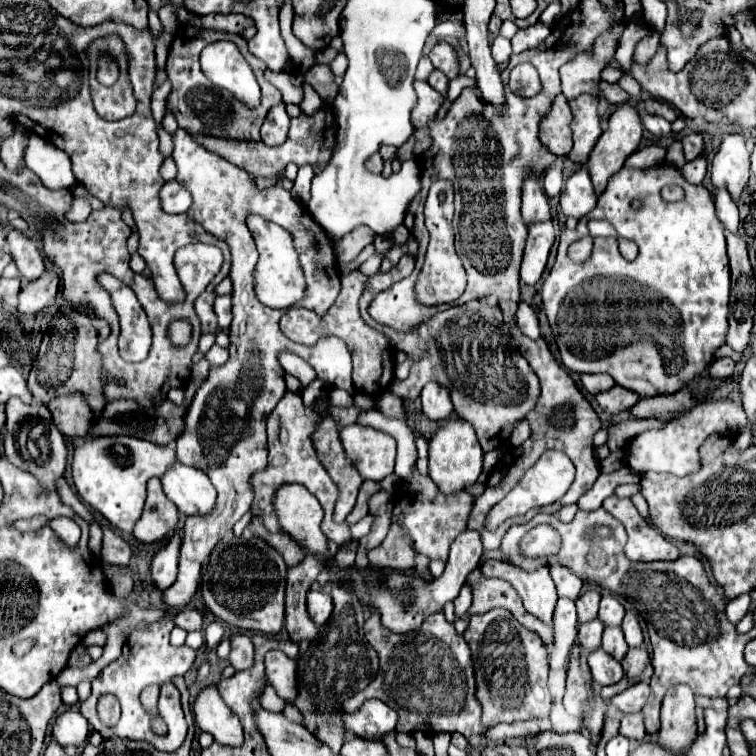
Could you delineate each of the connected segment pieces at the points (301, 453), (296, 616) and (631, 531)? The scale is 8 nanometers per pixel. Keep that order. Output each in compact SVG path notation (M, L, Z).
M286 392L282 396L282 400L276 404L276 408L272 410L270 418L268 418L268 468L264 472L258 472L252 478L252 486L254 486L254 502L252 502L252 512L262 514L262 522L270 532L282 532L282 528L278 528L278 518L274 516L274 492L282 486L282 484L302 484L304 488L308 488L308 492L312 496L318 498L320 506L324 508L324 520L322 520L322 532L326 538L344 544L346 540L350 540L350 526L346 522L336 524L332 520L334 514L334 502L338 496L338 488L336 484L330 480L328 472L324 470L324 466L320 464L316 450L310 442L310 434L314 432L316 426L316 416L312 414L312 408L304 408L302 398L294 392Z
M306 556L298 566L288 568L286 584L286 630L292 642L314 640L318 634L316 624L306 612L306 594L316 582L316 576L322 570L322 560L316 556Z
M610 496L604 500L604 508L614 514L628 532L626 556L630 560L654 562L654 560L676 560L678 548L666 540L656 528L646 524L646 520L638 514L630 498Z

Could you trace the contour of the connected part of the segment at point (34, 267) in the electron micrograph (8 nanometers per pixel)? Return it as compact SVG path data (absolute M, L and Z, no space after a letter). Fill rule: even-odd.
M10 230L6 240L20 274L28 282L40 278L44 274L44 258L42 258L42 252L38 250L38 244L18 230Z

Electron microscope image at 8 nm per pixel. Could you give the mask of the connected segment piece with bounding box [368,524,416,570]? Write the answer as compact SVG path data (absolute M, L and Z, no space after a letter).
M394 524L386 540L382 542L382 546L368 552L368 560L370 560L370 566L404 570L404 568L416 566L416 552L398 530L398 524Z

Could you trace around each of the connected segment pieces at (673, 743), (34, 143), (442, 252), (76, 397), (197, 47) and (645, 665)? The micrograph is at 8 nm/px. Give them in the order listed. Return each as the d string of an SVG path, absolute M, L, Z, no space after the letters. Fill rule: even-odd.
M678 684L666 692L662 700L662 728L658 742L674 752L690 748L696 736L696 702L686 684Z
M30 134L28 146L24 150L24 166L30 168L46 188L72 188L76 178L72 174L70 156L60 148L54 148L48 140L38 134Z
M436 180L430 186L426 204L424 204L424 216L426 216L426 228L430 232L430 244L426 250L424 266L418 274L414 292L416 300L426 306L438 306L438 304L452 304L456 302L464 288L466 288L466 272L462 262L458 260L458 254L454 252L454 230L452 230L452 214L454 214L454 188L448 180Z
M80 394L56 396L48 402L54 426L66 438L86 438L94 424L94 414Z
M184 24L178 28L172 44L170 44L170 52L168 52L168 60L166 60L166 72L168 72L168 78L172 82L172 92L166 100L166 106L168 110L174 114L176 122L180 128L188 130L188 132L194 132L194 134L208 134L208 136L218 136L218 138L236 138L236 140L260 140L260 122L264 122L268 110L274 106L274 104L280 104L282 102L282 96L280 92L264 80L264 70L266 70L266 64L262 64L262 60L258 60L256 56L252 56L248 52L248 46L246 46L246 40L238 34L228 34L228 32L222 32L222 30L210 30L210 28L196 28L192 24ZM216 40L232 40L242 56L246 58L246 62L252 66L254 74L256 74L256 80L262 88L262 102L258 108L246 108L242 102L238 102L234 96L230 96L228 92L224 90L218 90L214 88L208 78L204 78L202 70L200 70L200 52L206 44L212 44Z
M636 648L636 650L630 650L624 660L622 660L622 668L624 668L624 678L614 684L614 686L606 686L602 688L602 698L604 700L610 700L610 696L616 696L620 694L626 686L632 686L636 682L648 682L650 676L652 676L652 662L650 662L650 656L646 650L642 648Z

